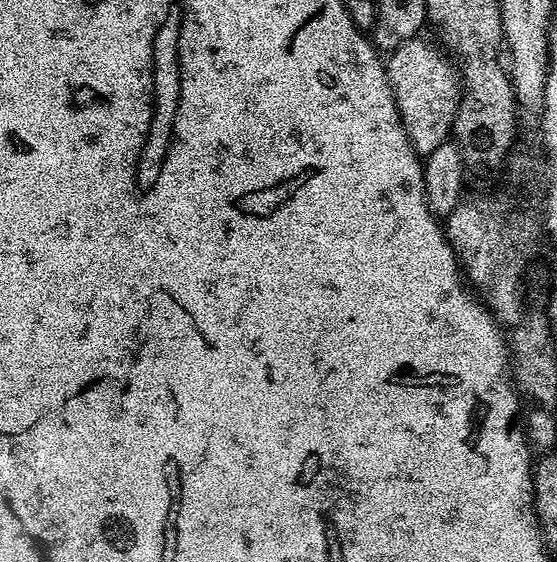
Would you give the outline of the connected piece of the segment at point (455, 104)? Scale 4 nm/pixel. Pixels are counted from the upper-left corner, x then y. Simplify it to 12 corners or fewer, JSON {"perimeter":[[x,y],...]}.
{"perimeter":[[435,42],[386,59],[408,140],[421,157],[449,142],[462,94]]}

